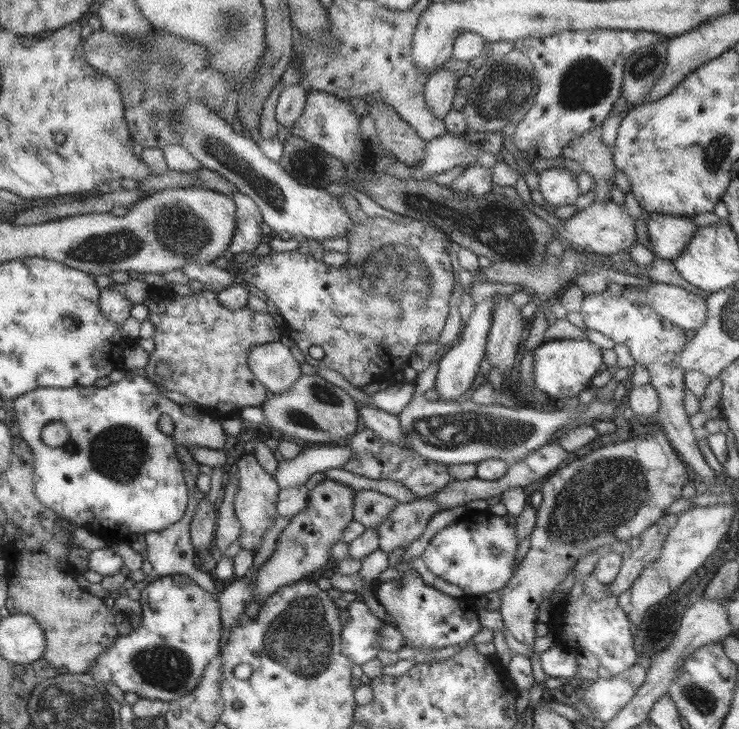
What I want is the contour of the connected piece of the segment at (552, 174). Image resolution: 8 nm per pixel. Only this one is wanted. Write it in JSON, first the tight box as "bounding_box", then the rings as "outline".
{"bounding_box":[538,168,580,206],"outline":[[[550,168],[540,175],[538,189],[543,194],[546,204],[558,206],[574,205],[580,198],[578,177],[568,169]]]}

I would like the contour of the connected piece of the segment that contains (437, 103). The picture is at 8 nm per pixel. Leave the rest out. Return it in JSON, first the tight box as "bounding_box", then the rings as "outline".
{"bounding_box":[425,70,459,118],"outline":[[[436,70],[428,76],[425,84],[425,101],[432,114],[444,118],[453,109],[459,78],[452,71]]]}

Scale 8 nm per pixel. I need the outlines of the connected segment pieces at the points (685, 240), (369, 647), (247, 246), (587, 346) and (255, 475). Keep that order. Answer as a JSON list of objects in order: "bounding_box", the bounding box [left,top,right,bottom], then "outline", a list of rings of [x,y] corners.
[{"bounding_box":[648,212,698,261],"outline":[[[651,212],[648,214],[648,236],[654,256],[674,261],[692,240],[698,225],[691,217]]]},{"bounding_box":[341,600,385,665],"outline":[[[364,600],[349,603],[347,612],[347,622],[341,632],[341,651],[354,664],[363,665],[376,658],[383,648],[379,632],[385,622],[372,614]]]},{"bounding_box":[228,192,266,256],"outline":[[[234,192],[232,200],[236,205],[237,221],[228,255],[235,256],[256,250],[261,241],[266,241],[266,239],[262,237],[260,229],[263,216],[254,200],[242,192]]]},{"bounding_box":[532,339,604,401],"outline":[[[588,339],[544,341],[534,350],[533,356],[532,372],[535,387],[555,401],[581,397],[583,390],[592,386],[594,374],[604,367],[602,349]]]},{"bounding_box":[234,453,279,555],"outline":[[[245,453],[237,462],[238,468],[238,490],[235,492],[234,508],[236,518],[241,522],[240,546],[242,550],[250,550],[254,555],[262,546],[264,534],[274,526],[277,510],[276,503],[279,497],[277,480],[266,472],[254,453]]]}]

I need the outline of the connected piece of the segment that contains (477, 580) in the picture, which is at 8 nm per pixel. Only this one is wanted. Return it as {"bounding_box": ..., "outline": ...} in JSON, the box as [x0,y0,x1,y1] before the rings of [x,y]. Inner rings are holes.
{"bounding_box":[422,512,520,598],"outline":[[[478,512],[478,516],[474,516],[470,520],[457,520],[441,529],[428,542],[426,550],[422,552],[422,560],[424,560],[424,564],[430,572],[433,572],[436,576],[442,578],[442,580],[462,588],[467,598],[486,594],[486,592],[494,592],[494,590],[501,591],[506,586],[506,583],[511,580],[514,572],[512,570],[514,555],[518,551],[520,543],[516,539],[516,523],[517,518],[511,514],[506,513],[499,516],[491,512]],[[495,549],[498,551],[496,555],[492,553]]]}

